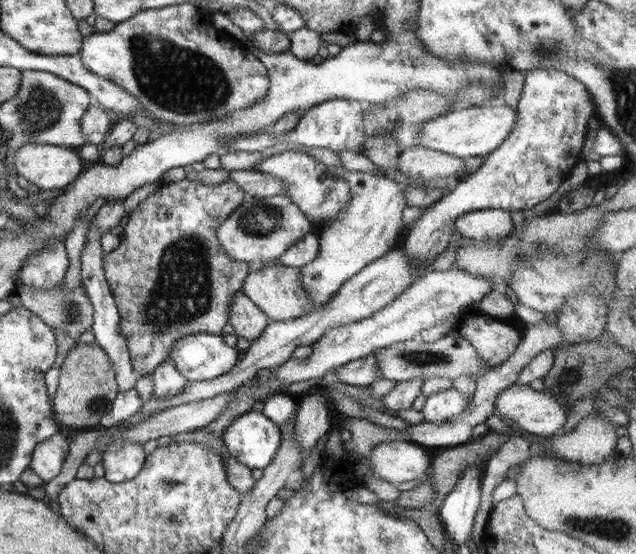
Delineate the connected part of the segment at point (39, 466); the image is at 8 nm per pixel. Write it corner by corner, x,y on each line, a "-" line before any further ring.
58,432
35,447
30,468
36,473
40,482
51,482
61,473
64,460
69,453
69,445
70,440

